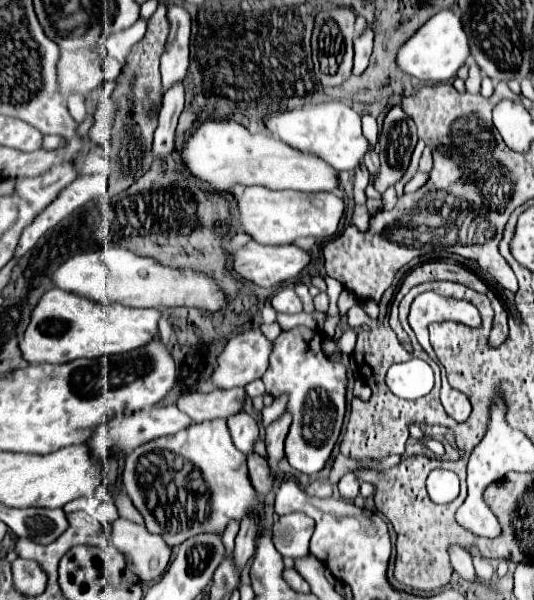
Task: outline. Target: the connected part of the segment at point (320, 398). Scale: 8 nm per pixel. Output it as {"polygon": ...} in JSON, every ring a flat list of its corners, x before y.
{"polygon":[[297,326,293,330,281,332,277,340,273,340,273,352,269,356,269,368,263,374,263,384,267,388,267,394,287,394,287,412,293,416,289,434,285,438,285,458,291,464,291,468,303,472,303,474,315,474,319,472,325,462,329,460,329,454,339,438,343,416,345,416,345,388,347,388,347,370,341,362,333,362,329,356,321,350,323,334,319,330,311,330,307,326]]}

